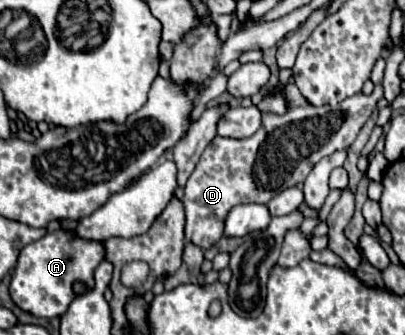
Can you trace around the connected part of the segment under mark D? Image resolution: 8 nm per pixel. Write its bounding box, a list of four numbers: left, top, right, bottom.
[184,84,382,250]

